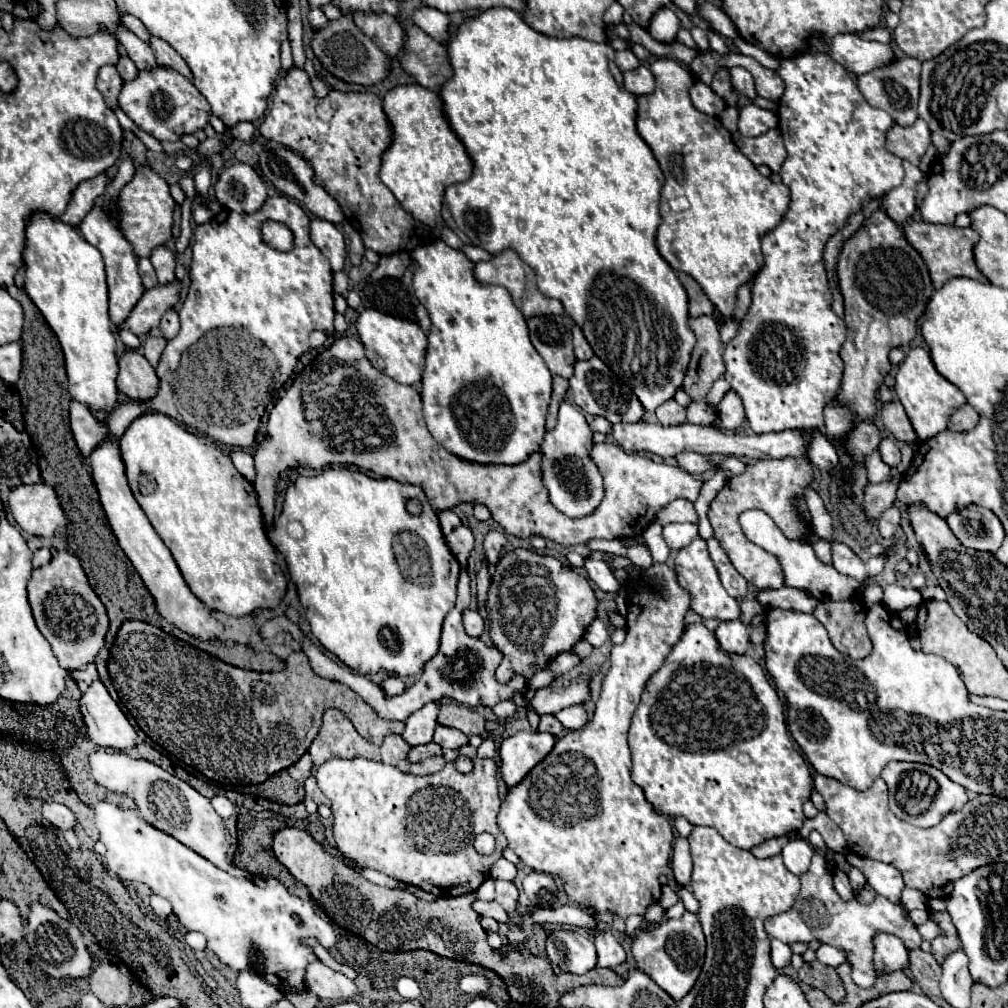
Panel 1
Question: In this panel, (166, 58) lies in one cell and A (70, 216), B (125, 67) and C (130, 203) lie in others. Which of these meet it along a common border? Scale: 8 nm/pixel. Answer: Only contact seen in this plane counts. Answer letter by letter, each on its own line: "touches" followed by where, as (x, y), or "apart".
A: apart
B: apart
C: apart

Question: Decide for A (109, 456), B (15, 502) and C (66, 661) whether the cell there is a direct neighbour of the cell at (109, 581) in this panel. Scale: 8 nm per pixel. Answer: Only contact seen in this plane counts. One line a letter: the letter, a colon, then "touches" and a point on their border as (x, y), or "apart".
A: touches (124, 551)
B: touches (58, 501)
C: touches (92, 590)

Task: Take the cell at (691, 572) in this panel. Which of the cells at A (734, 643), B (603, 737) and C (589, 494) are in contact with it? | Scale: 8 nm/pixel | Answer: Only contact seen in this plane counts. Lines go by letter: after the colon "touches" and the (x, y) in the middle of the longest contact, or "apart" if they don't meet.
A: touches (729, 619)
B: touches (682, 587)
C: apart

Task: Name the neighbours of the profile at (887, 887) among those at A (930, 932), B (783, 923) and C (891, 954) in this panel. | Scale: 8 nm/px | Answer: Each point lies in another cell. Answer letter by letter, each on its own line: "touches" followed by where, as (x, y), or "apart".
A: apart
B: touches (887, 898)
C: apart

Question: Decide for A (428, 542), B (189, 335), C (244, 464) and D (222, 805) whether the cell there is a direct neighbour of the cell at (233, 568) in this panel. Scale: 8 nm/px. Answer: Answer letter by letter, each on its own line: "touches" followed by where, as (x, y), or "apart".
A: touches (269, 539)
B: touches (187, 426)
C: touches (236, 468)
D: apart

